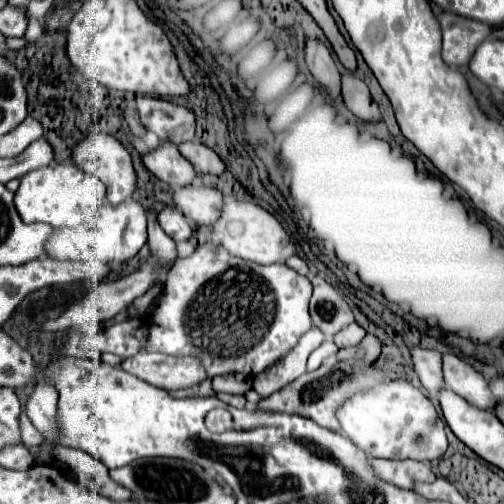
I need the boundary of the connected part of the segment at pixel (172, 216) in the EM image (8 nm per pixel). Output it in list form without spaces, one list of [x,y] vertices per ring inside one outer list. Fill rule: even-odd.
[[[165,207],[159,215],[157,221],[161,225],[161,229],[175,241],[187,241],[191,237],[191,227],[185,221],[185,217],[181,215],[179,209],[175,207]]]

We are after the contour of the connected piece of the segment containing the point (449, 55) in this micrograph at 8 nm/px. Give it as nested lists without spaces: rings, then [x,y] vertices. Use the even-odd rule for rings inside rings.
[[[455,13],[437,15],[443,33],[441,57],[451,67],[469,65],[477,45],[489,37],[489,27],[485,23],[477,23],[467,17],[459,17]]]

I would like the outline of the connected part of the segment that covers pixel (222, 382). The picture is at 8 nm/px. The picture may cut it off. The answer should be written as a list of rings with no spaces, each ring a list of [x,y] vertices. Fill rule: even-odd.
[[[221,375],[213,377],[213,391],[225,391],[225,393],[245,393],[251,389],[251,379],[245,375]]]

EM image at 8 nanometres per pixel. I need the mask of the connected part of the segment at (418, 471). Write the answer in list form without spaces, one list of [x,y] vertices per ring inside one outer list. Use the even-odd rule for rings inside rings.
[[[373,459],[371,467],[375,475],[387,483],[393,483],[401,489],[415,489],[415,483],[433,483],[435,473],[419,461],[387,461],[387,459]]]

